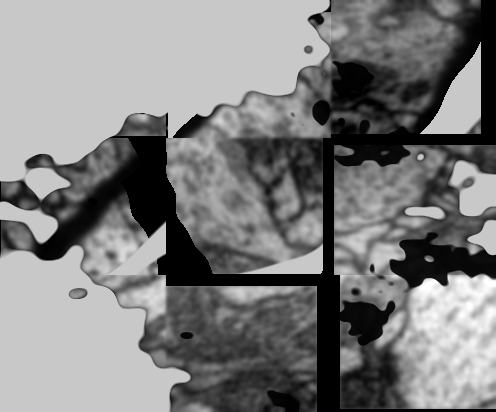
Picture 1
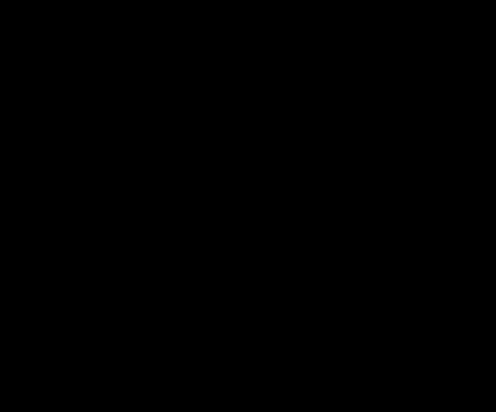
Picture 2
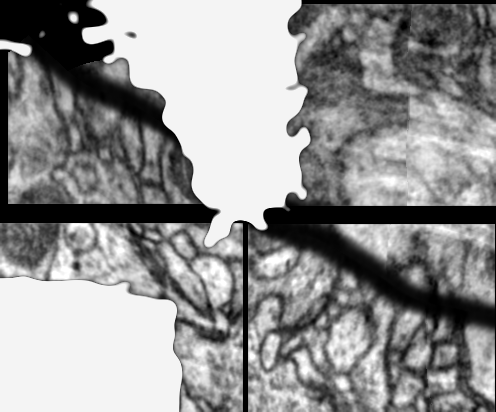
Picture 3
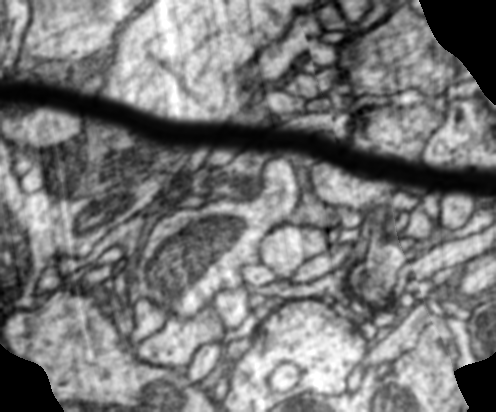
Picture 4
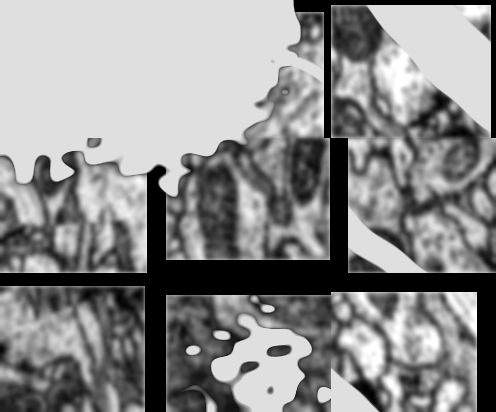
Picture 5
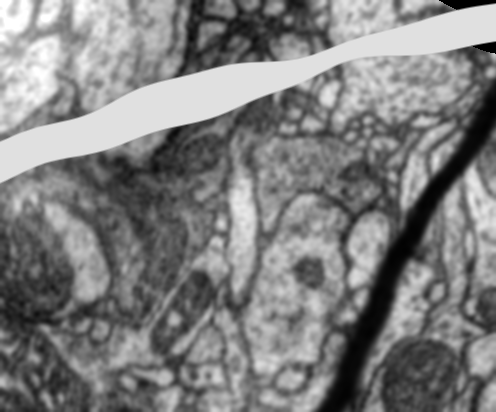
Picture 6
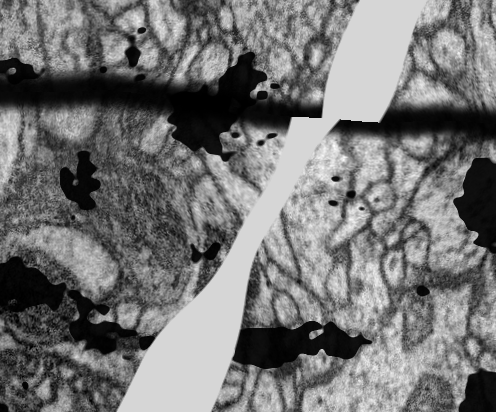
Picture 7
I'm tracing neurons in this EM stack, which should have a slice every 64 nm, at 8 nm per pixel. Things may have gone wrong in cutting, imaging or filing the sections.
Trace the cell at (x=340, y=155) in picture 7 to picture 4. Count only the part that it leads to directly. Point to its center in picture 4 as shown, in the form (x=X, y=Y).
(x=184, y=252)

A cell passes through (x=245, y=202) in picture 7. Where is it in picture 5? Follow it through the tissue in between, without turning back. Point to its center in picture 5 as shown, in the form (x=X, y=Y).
(x=7, y=172)

